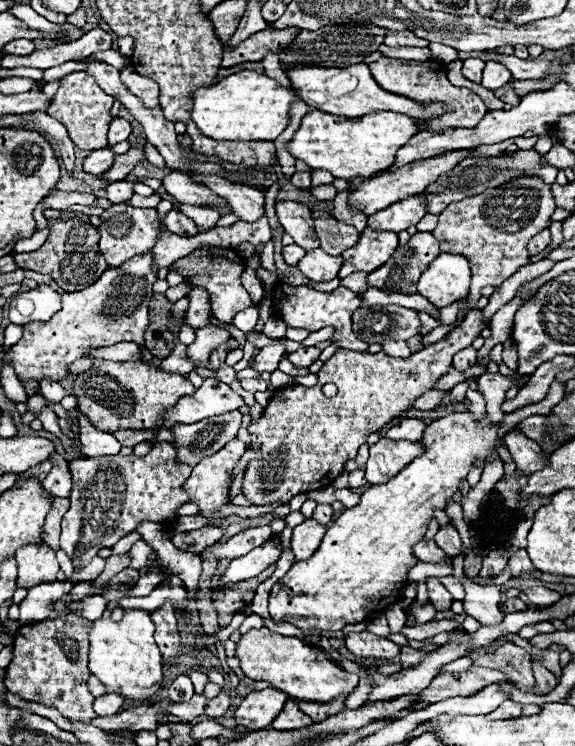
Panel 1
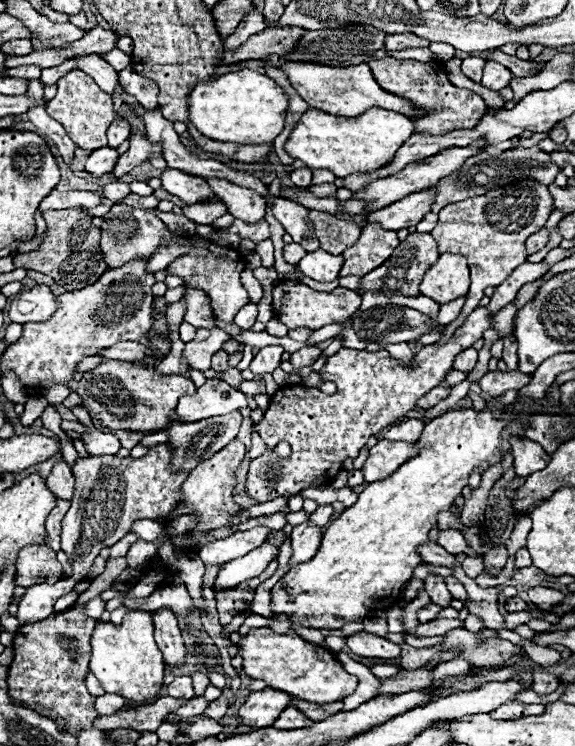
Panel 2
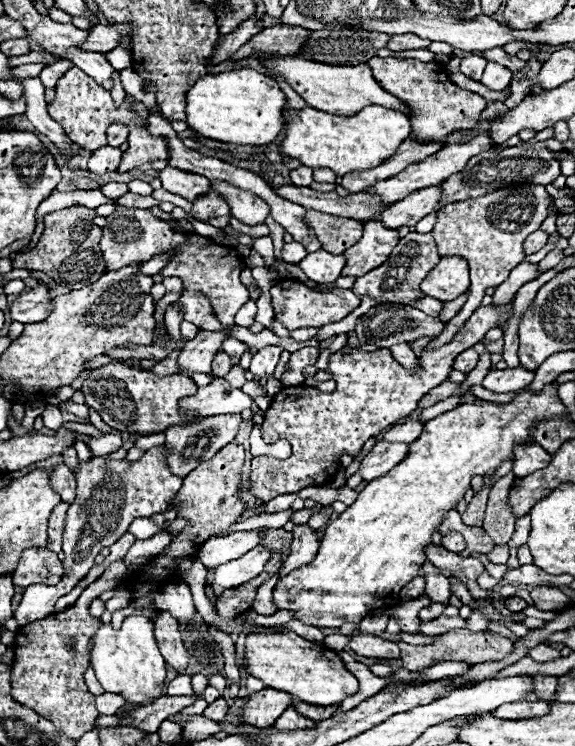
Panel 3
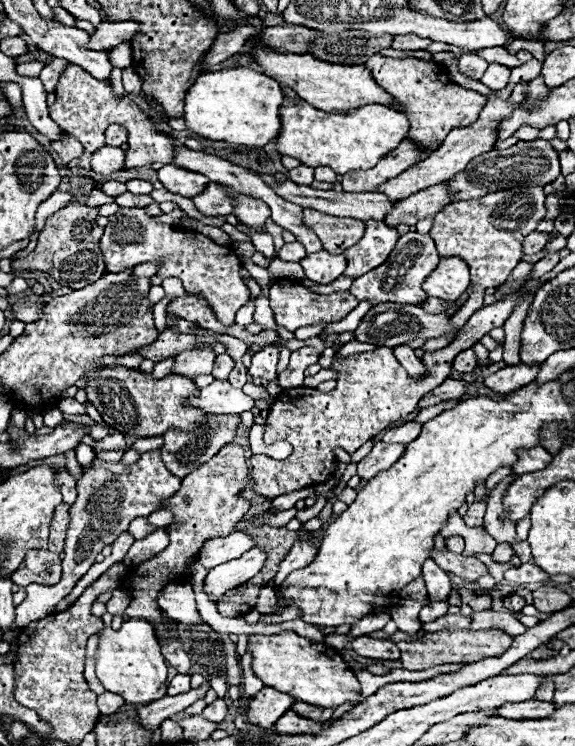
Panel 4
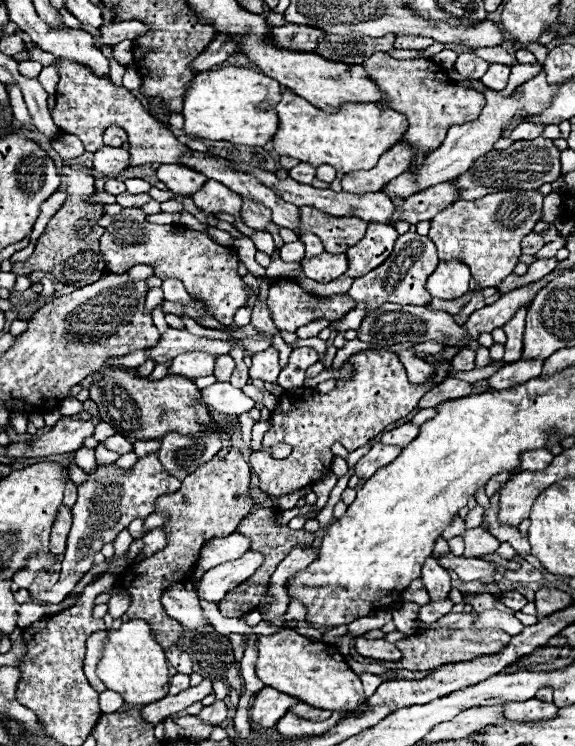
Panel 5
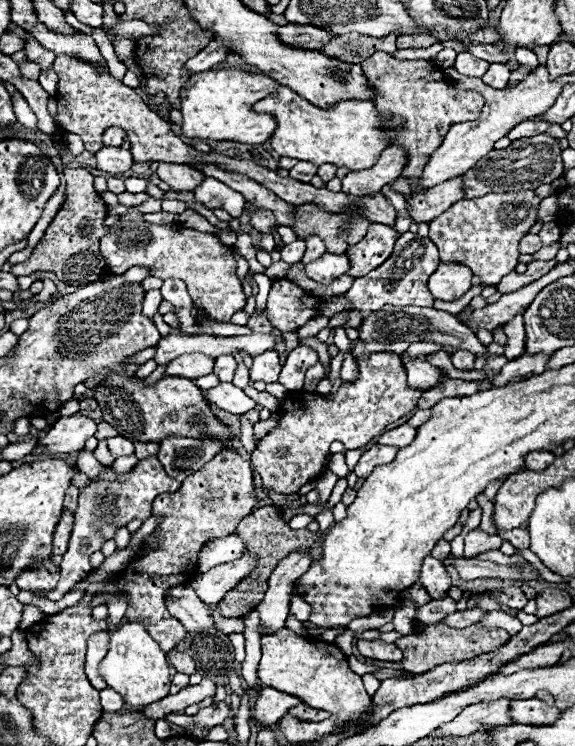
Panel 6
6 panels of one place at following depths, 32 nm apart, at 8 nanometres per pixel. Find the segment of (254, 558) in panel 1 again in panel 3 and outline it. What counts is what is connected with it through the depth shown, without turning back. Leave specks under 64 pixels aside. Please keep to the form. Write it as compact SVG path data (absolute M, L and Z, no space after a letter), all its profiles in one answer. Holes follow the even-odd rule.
M256 546L242 558L216 566L216 572L214 572L214 578L210 584L212 592L218 596L228 588L236 588L236 586L248 582L250 578L258 576L264 570L270 556L272 556L272 550L268 546Z

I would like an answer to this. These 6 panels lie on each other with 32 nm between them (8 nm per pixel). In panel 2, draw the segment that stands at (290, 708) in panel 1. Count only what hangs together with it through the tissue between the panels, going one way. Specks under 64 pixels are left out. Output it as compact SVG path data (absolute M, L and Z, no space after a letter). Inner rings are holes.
M290 702L284 708L284 714L280 714L280 718L276 718L276 722L272 724L276 730L296 730L296 728L306 728L312 726L314 722L308 720L304 714L300 714L300 710L294 708L294 704Z

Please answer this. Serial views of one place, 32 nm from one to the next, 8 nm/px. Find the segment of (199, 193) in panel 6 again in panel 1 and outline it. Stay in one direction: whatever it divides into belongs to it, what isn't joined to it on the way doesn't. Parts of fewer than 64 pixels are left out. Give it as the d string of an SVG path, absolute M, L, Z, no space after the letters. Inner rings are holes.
M182 204L180 210L190 220L194 220L200 230L212 230L216 226L218 218L220 218L220 210L216 210L216 208L202 208L202 206L186 206L186 204Z

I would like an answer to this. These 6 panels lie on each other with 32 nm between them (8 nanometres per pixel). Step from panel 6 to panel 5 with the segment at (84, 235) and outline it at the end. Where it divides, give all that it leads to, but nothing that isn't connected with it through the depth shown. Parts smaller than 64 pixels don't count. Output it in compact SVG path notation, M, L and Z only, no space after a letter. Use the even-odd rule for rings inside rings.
M68 170L66 174L68 182L68 200L66 204L50 218L46 230L36 242L36 250L30 254L24 262L12 262L14 274L32 274L34 270L50 272L56 276L62 284L74 284L76 288L82 288L86 284L96 282L104 276L106 264L102 260L102 254L98 250L98 240L104 234L104 228L98 226L98 218L102 216L102 204L90 204L90 196L94 194L94 178L80 172L80 170Z

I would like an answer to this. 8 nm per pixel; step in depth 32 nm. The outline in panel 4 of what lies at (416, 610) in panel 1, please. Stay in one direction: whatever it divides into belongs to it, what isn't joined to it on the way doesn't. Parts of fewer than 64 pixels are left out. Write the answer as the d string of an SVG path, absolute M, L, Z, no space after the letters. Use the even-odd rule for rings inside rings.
M430 602L428 606L424 606L420 610L420 622L432 622L432 620L444 616L446 610L448 610L448 606L450 606L448 602Z

